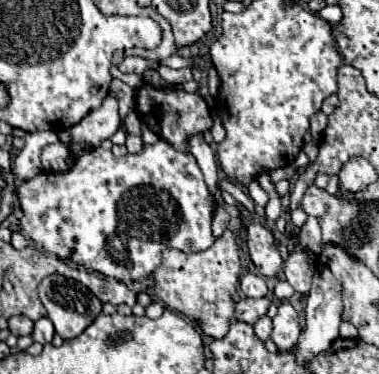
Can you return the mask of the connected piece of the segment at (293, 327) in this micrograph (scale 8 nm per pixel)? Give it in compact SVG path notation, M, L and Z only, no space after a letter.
M283 302L273 318L273 332L271 332L271 340L277 344L279 352L289 352L295 348L301 326L297 320L297 312L289 302Z

